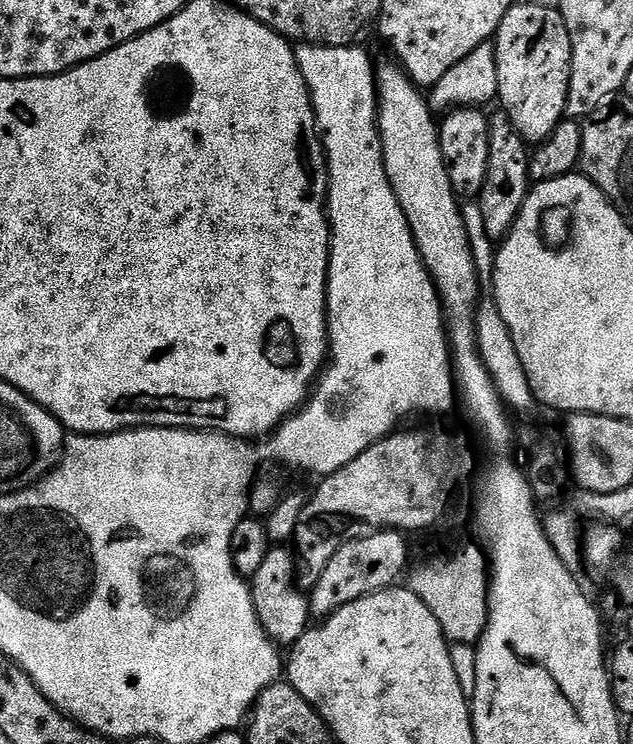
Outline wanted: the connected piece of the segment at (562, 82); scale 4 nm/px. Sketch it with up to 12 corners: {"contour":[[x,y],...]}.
{"contour":[[513,3],[494,37],[498,104],[529,146],[565,119],[559,7]]}

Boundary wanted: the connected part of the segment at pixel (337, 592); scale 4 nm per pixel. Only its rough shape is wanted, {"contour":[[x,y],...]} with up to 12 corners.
{"contour":[[399,530],[345,539],[310,590],[313,617],[391,588],[408,564]]}

